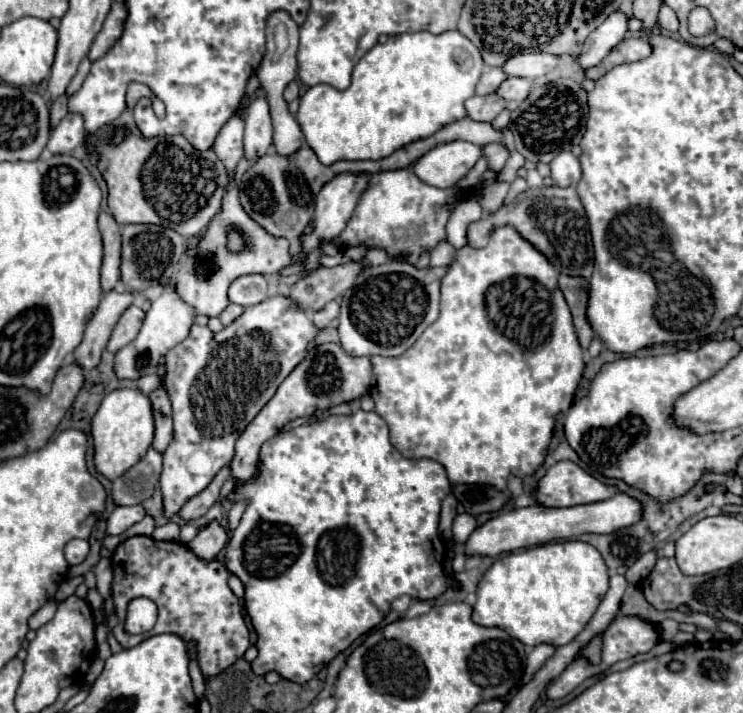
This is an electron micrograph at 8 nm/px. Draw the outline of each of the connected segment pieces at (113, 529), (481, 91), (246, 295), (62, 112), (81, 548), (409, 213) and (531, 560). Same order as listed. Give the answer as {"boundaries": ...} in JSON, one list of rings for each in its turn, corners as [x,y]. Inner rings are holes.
{"boundaries":[[[[141,505],[131,507],[115,507],[113,513],[107,519],[107,535],[121,535],[125,533],[133,523],[141,521],[145,517],[145,509]]],[[[499,67],[489,69],[489,71],[481,77],[481,81],[479,81],[479,85],[477,85],[475,93],[477,93],[477,95],[487,95],[487,93],[493,93],[505,77],[507,77],[507,75],[505,75]]],[[[241,275],[229,287],[229,301],[249,307],[267,299],[267,277],[265,275]]],[[[61,95],[53,105],[51,105],[51,117],[49,117],[49,123],[51,123],[51,129],[57,127],[57,123],[67,115],[67,95]]],[[[71,539],[67,545],[65,545],[65,559],[71,563],[71,565],[77,565],[81,563],[89,553],[89,543],[85,539]]],[[[409,169],[381,171],[371,175],[369,189],[361,195],[361,201],[349,219],[345,231],[335,239],[345,247],[365,245],[367,249],[383,249],[389,261],[405,261],[415,265],[423,251],[431,253],[441,241],[447,239],[445,225],[455,205],[469,193],[457,185],[437,189],[421,183]]],[[[555,541],[497,559],[481,577],[473,621],[501,627],[525,645],[571,643],[591,621],[607,593],[607,567],[601,553],[583,541]]]]}

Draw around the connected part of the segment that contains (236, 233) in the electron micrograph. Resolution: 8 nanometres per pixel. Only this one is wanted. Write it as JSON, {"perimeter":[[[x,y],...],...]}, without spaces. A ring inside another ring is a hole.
{"perimeter":[[[233,229],[227,233],[227,249],[231,253],[241,253],[247,249],[247,239],[241,229]]]}

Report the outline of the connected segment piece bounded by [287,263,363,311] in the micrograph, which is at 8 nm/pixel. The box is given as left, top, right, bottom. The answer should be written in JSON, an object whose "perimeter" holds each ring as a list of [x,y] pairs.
{"perimeter":[[[345,263],[333,269],[319,267],[309,277],[299,279],[287,297],[303,311],[319,311],[327,301],[337,299],[339,293],[345,293],[361,271],[361,263]]]}

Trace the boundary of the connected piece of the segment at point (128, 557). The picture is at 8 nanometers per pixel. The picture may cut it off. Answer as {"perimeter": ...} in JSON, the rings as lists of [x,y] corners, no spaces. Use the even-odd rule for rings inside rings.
{"perimeter":[[[135,535],[113,551],[113,581],[111,595],[115,613],[119,617],[119,627],[113,629],[115,639],[121,647],[129,649],[139,645],[141,641],[159,635],[173,633],[181,637],[185,643],[195,641],[197,663],[205,679],[211,679],[233,665],[243,653],[249,649],[249,629],[241,615],[239,599],[227,585],[229,571],[217,559],[201,559],[187,545],[177,541],[155,541],[147,535]],[[133,597],[149,597],[159,607],[159,619],[151,633],[143,635],[127,635],[123,629],[125,607]]]}

